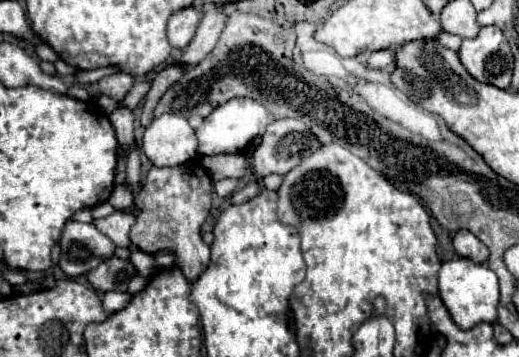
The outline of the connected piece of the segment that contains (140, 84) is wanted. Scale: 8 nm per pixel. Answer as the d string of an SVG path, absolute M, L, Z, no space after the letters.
M133 78L133 86L131 86L129 94L123 98L123 106L127 106L127 108L133 110L147 96L149 88L151 88L149 80L145 80L145 78Z

